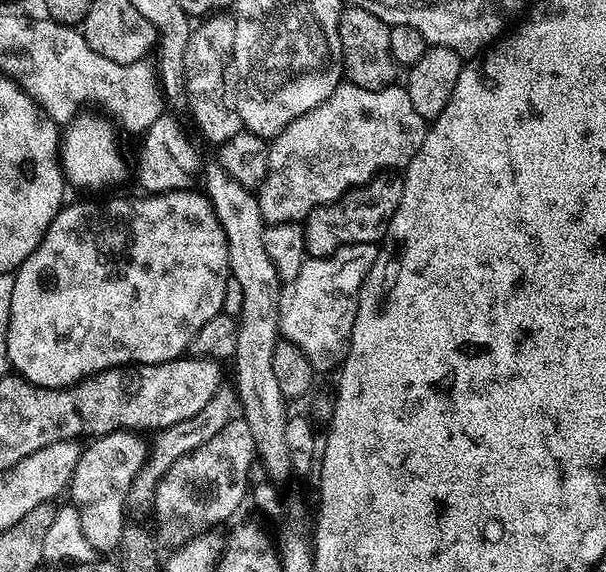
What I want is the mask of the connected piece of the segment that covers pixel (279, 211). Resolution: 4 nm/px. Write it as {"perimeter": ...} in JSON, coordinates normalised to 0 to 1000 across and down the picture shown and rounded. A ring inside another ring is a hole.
{"perimeter":[[[569,140],[559,143],[538,178],[515,189],[515,196],[502,196],[502,203],[470,220],[444,250],[442,294],[422,334],[434,390],[497,390],[523,360],[551,353],[581,327],[597,325],[625,301],[650,301],[655,290],[657,295],[670,292],[700,252],[705,226],[705,208],[680,189],[680,175],[662,149],[609,157]]]}

